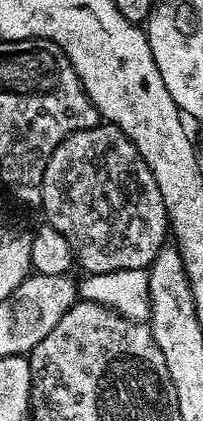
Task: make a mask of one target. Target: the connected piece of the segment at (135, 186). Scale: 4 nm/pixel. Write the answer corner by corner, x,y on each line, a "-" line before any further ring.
99,124
95,128
87,128
69,134
55,148
55,152
43,172
40,209
45,210
44,221
48,225
54,226
67,238
72,246
76,265
78,267
81,265
85,274
106,274
107,272
119,272
120,270
145,270
152,266
153,261
157,259
157,253
163,249
162,243
164,242
161,241
167,238
167,231
170,229
169,218
165,214
163,196
159,196
159,184
155,184
155,176
151,176
151,168
147,168
143,156
139,156
139,152
131,139
118,126
108,124

